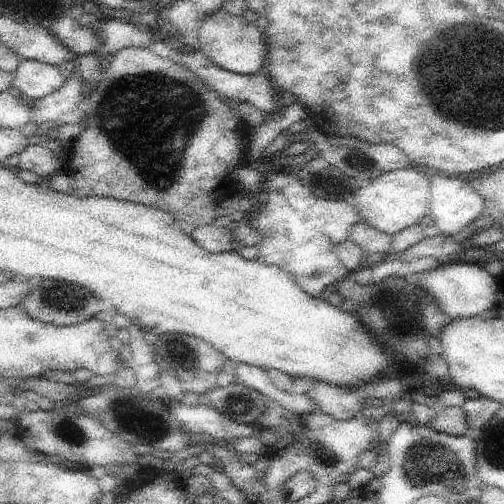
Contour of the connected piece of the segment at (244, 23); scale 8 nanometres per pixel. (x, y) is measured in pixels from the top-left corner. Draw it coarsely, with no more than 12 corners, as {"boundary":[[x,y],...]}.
{"boundary":[[224,10],[201,20],[200,50],[243,75],[265,70],[264,31]]}

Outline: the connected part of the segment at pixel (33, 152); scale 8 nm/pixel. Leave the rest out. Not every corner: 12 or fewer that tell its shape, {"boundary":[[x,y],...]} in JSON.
{"boundary":[[29,144],[17,170],[31,170],[46,181],[63,160],[45,144]]}

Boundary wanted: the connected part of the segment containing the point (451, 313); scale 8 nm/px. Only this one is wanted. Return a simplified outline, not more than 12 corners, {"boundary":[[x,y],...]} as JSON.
{"boundary":[[454,260],[409,284],[451,319],[487,315],[500,295],[479,263]]}

